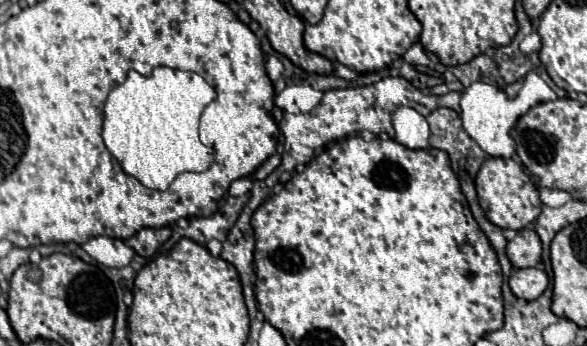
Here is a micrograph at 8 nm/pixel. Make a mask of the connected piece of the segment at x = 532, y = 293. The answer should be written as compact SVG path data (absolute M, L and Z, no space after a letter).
M521 268L521 270L513 270L511 278L509 278L509 288L517 298L523 300L535 300L543 294L543 290L547 288L549 278L543 270L539 268Z

